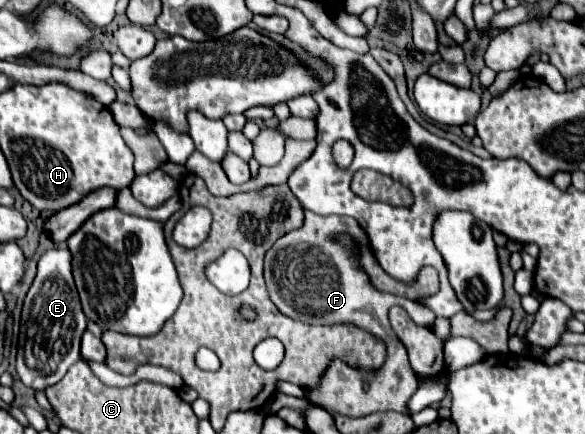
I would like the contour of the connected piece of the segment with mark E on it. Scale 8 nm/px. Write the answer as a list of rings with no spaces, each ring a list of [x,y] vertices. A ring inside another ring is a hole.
[[[68,248],[48,250],[38,262],[38,274],[30,286],[20,322],[16,372],[24,386],[34,390],[46,390],[64,378],[68,368],[80,360],[80,336],[86,330],[86,316],[80,306],[80,298],[70,272]]]

